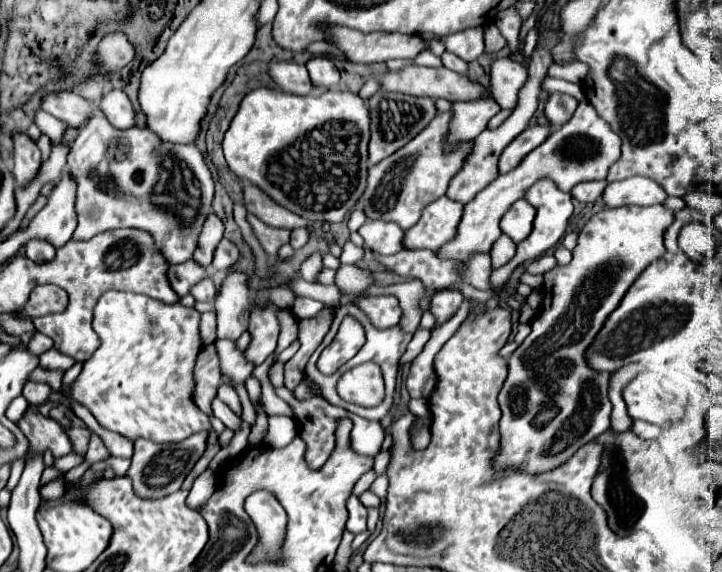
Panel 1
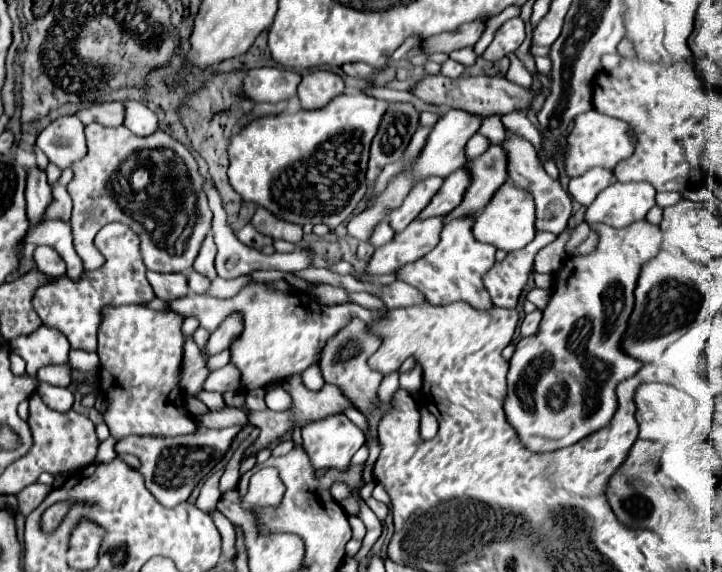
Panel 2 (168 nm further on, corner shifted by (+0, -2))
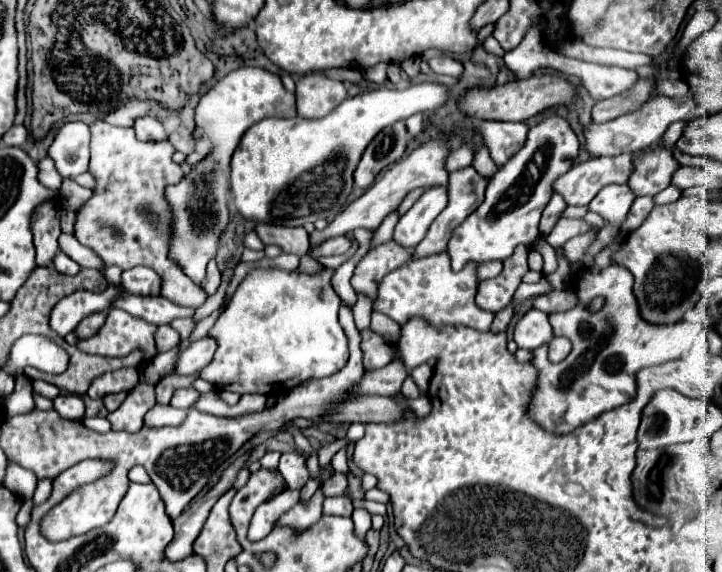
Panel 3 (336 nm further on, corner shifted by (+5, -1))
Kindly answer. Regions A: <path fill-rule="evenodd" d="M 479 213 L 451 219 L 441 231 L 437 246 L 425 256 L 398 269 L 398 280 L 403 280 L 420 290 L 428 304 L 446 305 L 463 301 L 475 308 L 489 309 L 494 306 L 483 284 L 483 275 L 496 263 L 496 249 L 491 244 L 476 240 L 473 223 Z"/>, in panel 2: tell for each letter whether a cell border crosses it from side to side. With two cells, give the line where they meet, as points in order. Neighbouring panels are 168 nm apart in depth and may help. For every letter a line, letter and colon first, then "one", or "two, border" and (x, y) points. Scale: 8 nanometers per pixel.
A: one

